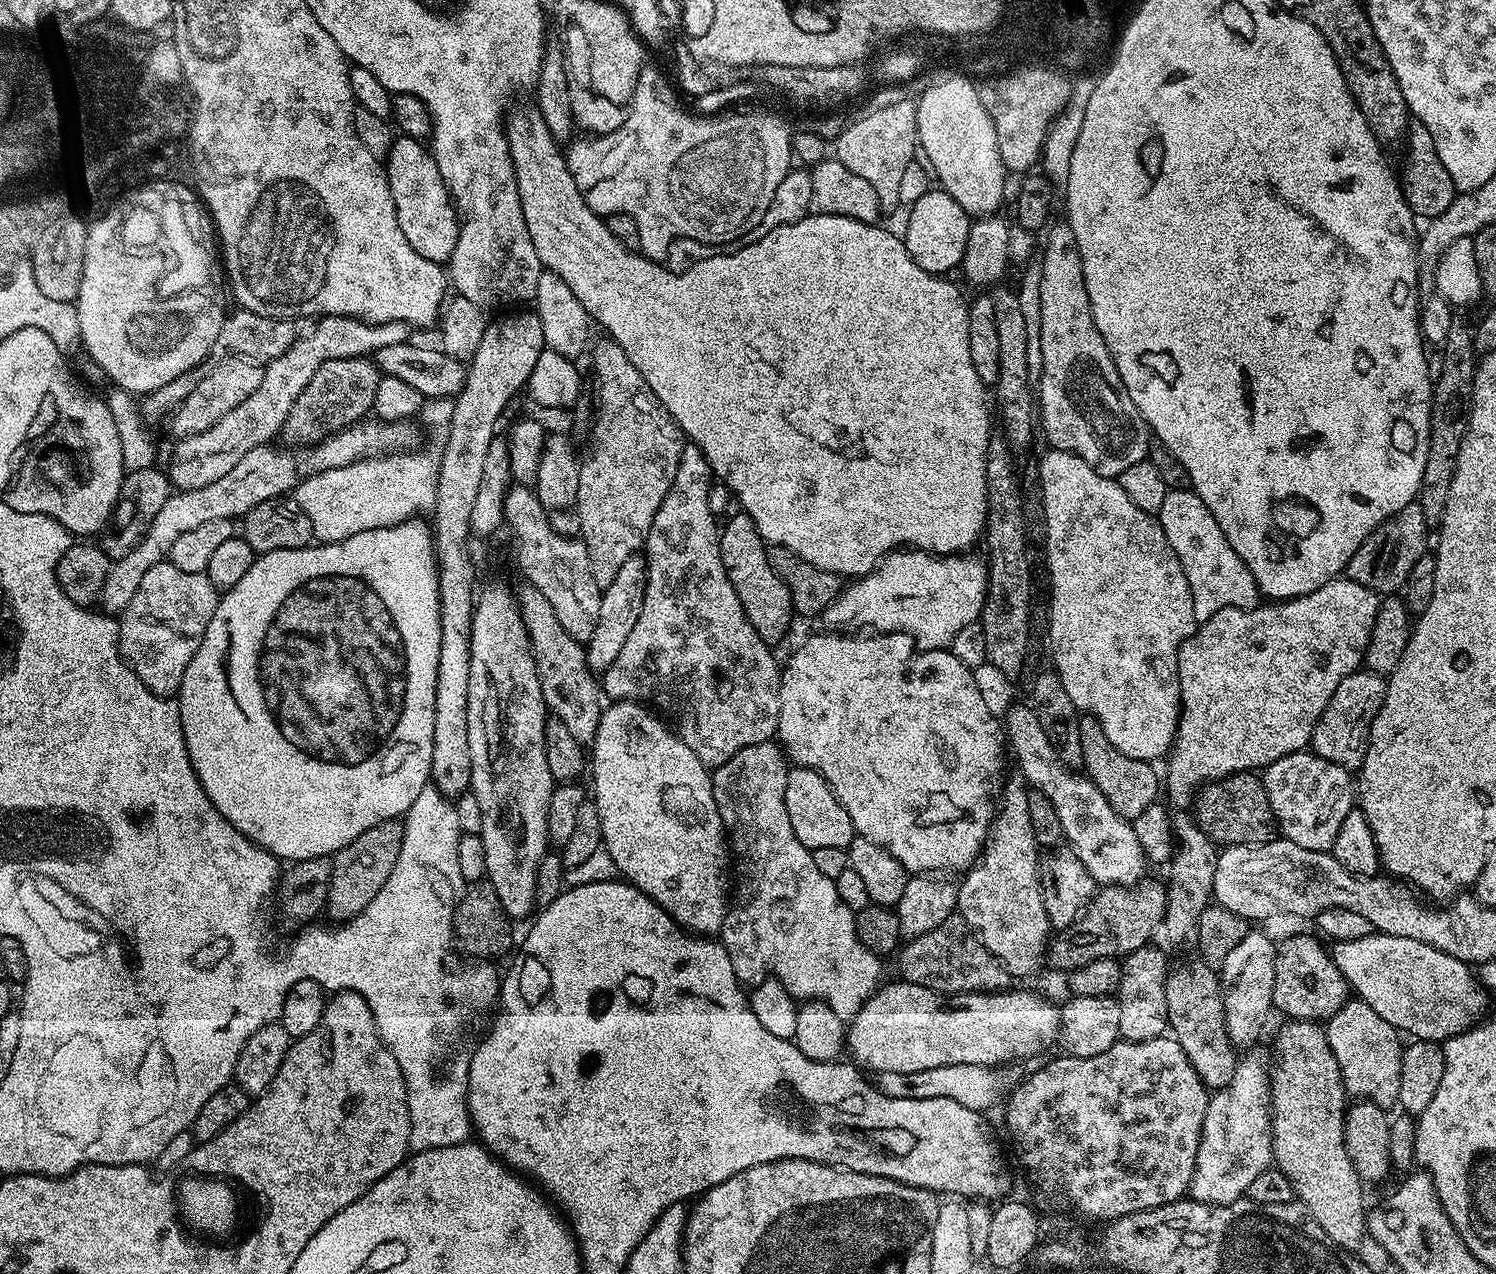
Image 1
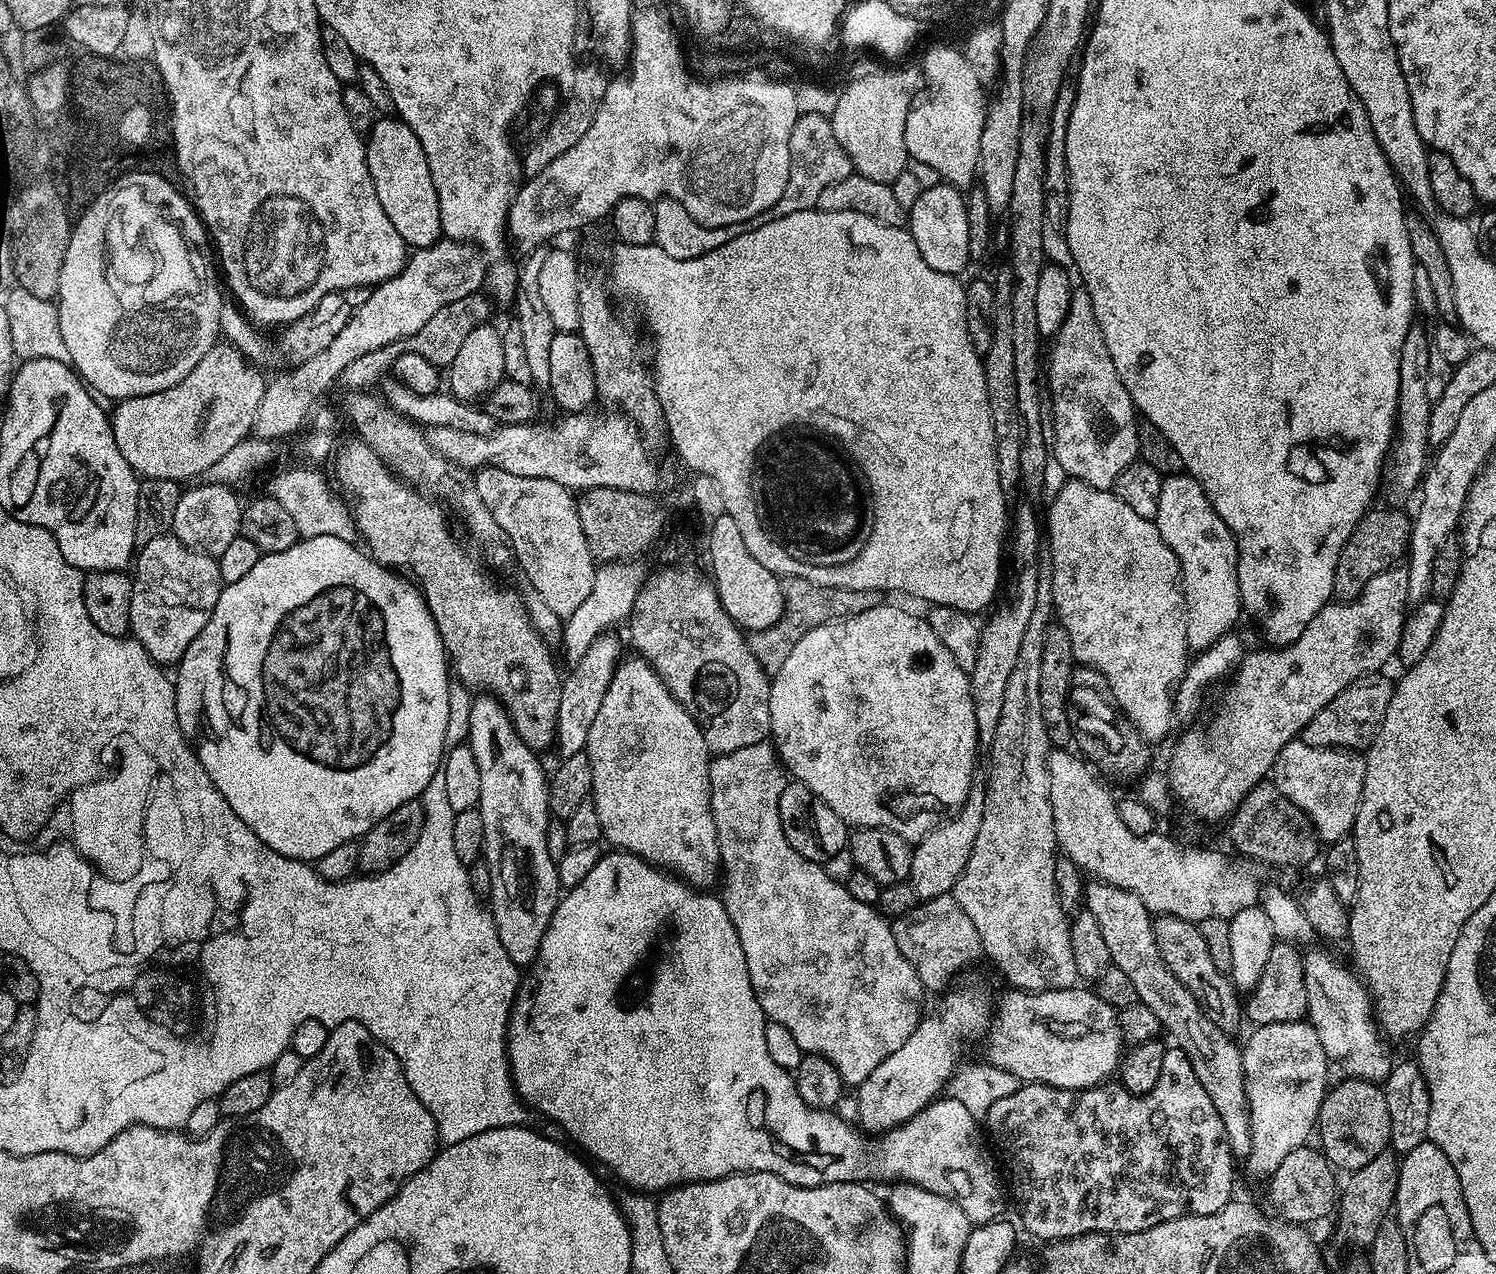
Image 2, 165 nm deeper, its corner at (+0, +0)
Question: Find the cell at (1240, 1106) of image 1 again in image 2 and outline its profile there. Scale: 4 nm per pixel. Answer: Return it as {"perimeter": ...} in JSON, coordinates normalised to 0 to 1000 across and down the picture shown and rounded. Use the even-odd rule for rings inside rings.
{"perimeter":[[[872,801],[843,804],[836,808],[837,814],[830,819],[832,852],[836,874],[836,906],[833,909],[833,914],[838,922],[847,925],[852,918],[854,918],[857,909],[860,909],[862,903],[868,903],[875,897],[874,891],[876,889],[878,891],[880,885],[885,859],[889,853],[889,847],[888,848],[889,833],[886,824],[884,824],[884,818],[881,818],[878,805]]]}

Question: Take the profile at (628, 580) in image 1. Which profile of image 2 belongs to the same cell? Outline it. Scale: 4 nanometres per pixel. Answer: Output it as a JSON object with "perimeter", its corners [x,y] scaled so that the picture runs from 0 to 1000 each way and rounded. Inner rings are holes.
{"perimeter":[[[412,498],[400,499],[392,510],[386,520],[382,522],[382,528],[376,534],[376,551],[373,553],[373,573],[371,586],[374,587],[375,594],[382,593],[385,590],[392,588],[394,579],[394,570],[397,570],[397,563],[402,555],[402,548],[405,548],[405,542],[408,542],[408,535],[412,528],[412,523],[415,517],[414,502]]]}

